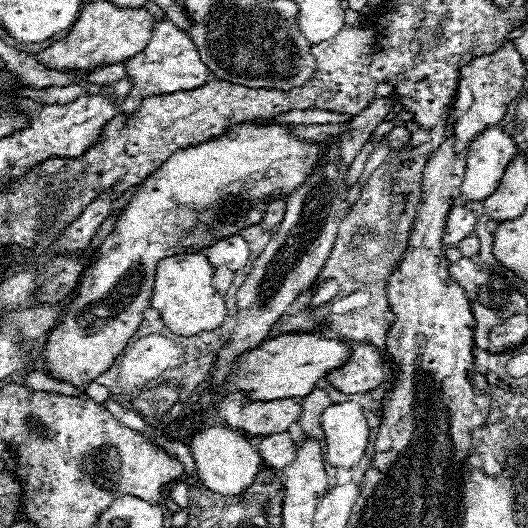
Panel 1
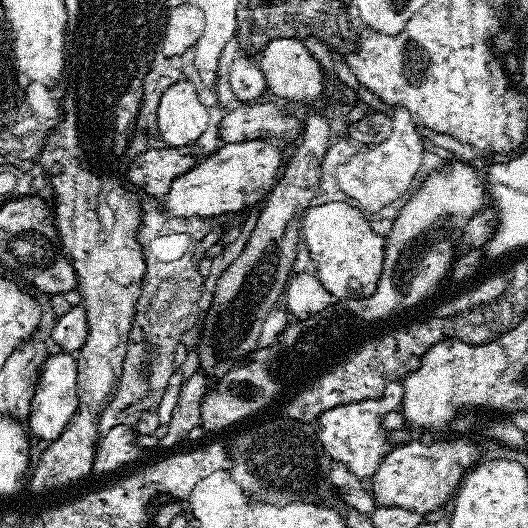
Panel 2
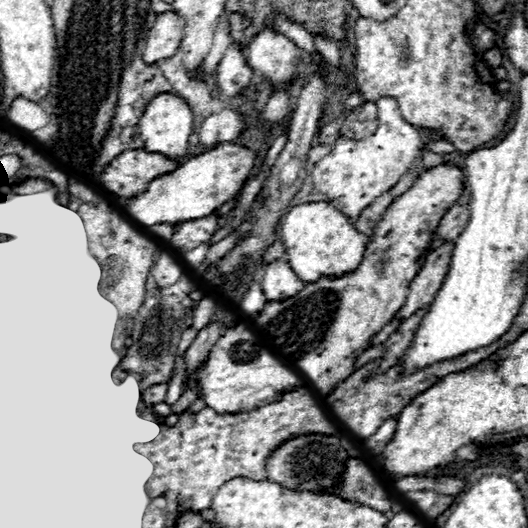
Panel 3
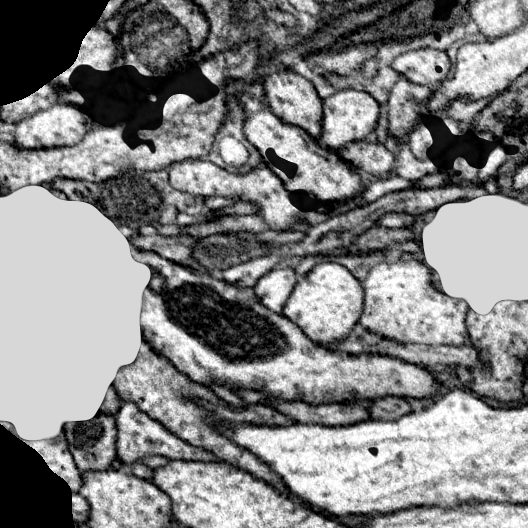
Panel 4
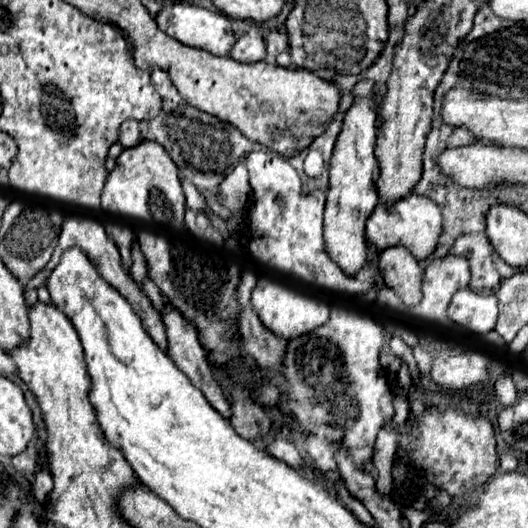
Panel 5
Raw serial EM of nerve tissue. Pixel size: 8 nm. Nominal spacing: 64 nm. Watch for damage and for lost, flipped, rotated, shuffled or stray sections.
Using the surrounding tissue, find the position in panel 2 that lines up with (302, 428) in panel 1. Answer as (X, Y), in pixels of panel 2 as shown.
(223, 111)

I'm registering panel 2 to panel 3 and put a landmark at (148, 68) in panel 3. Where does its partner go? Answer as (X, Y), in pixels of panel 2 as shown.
(163, 63)

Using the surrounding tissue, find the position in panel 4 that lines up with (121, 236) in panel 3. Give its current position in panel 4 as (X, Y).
(199, 121)

